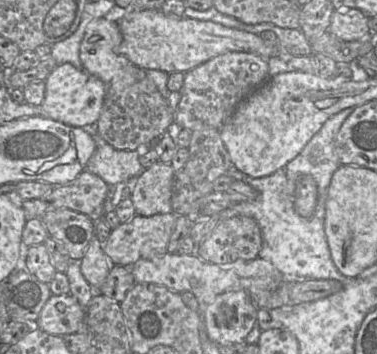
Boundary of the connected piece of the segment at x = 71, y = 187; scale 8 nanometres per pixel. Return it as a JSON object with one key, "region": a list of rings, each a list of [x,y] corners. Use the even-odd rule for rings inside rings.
{"region":[[[84,170],[73,181],[56,186],[38,199],[22,202],[26,221],[41,218],[46,212],[67,208],[92,220],[103,218],[110,186],[98,175]]]}

